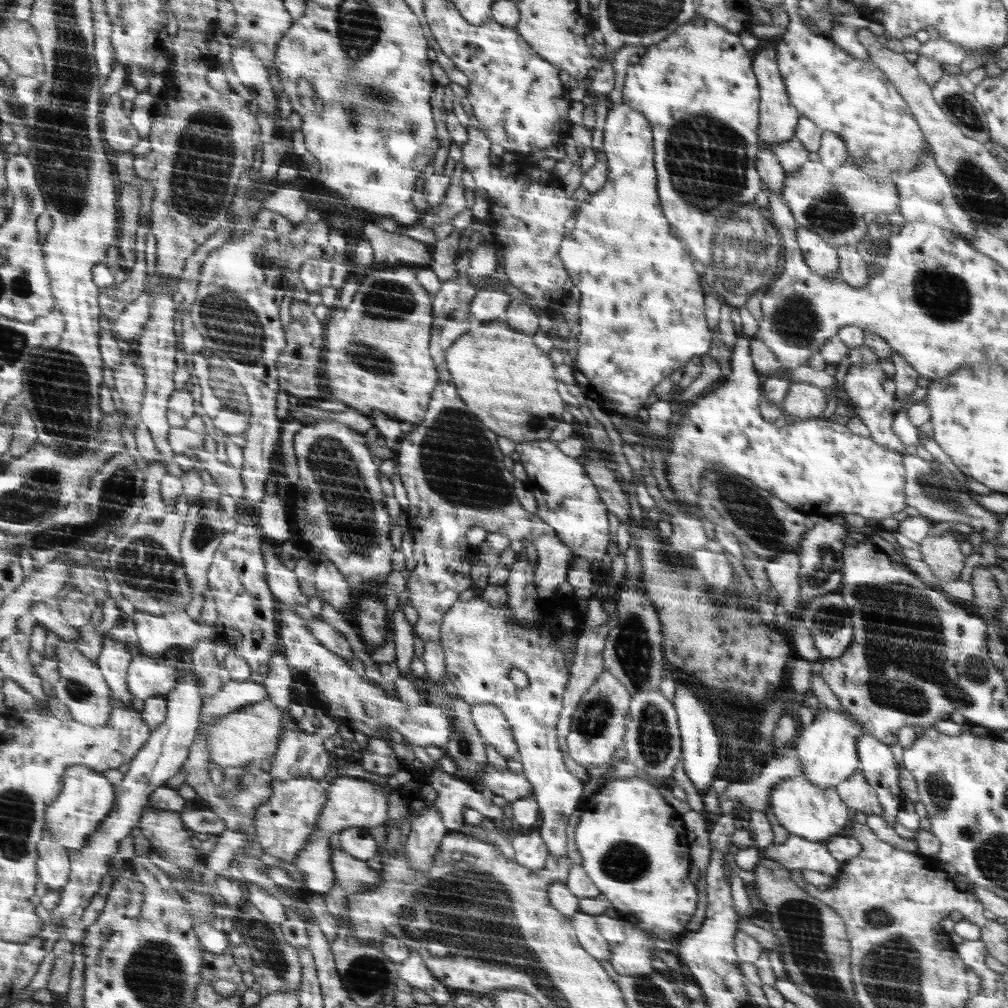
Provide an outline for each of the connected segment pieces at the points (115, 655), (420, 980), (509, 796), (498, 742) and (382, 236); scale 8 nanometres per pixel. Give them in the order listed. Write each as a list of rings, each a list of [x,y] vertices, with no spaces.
[[[113,630],[109,632],[110,637],[106,637],[104,633],[104,646],[99,658],[99,666],[103,668],[115,698],[123,700],[129,707],[141,709],[140,701],[129,687],[129,670],[135,658],[124,643],[114,640],[112,632]]]
[[[412,952],[410,958],[399,964],[398,976],[413,988],[424,990],[434,999],[435,1004],[441,1006],[452,1003],[450,999],[452,990],[448,986],[444,986],[442,981],[428,970],[417,952]]]
[[[490,765],[479,770],[475,778],[470,777],[469,781],[476,788],[492,790],[494,795],[502,796],[510,803],[522,797],[533,796],[532,785],[523,773],[499,771]]]
[[[482,703],[471,705],[470,716],[478,733],[507,760],[518,756],[518,742],[514,730],[502,710],[496,705]]]
[[[372,220],[363,221],[362,236],[374,251],[385,253],[391,260],[410,262],[410,265],[416,268],[432,260],[430,248],[426,244],[404,234],[388,232],[384,229]]]

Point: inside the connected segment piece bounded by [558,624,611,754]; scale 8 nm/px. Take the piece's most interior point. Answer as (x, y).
(588, 662)

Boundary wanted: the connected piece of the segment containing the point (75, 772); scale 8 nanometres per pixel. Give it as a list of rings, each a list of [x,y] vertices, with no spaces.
[[[76,765],[67,770],[62,794],[47,810],[46,834],[61,842],[70,851],[80,851],[91,842],[95,832],[115,810],[117,792],[115,784],[105,775],[86,765]]]

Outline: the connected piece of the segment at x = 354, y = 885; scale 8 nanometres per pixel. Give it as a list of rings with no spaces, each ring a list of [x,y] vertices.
[[[332,849],[331,858],[335,884],[339,884],[348,896],[368,891],[381,881],[379,872],[371,870],[366,861],[353,857],[344,849]]]

